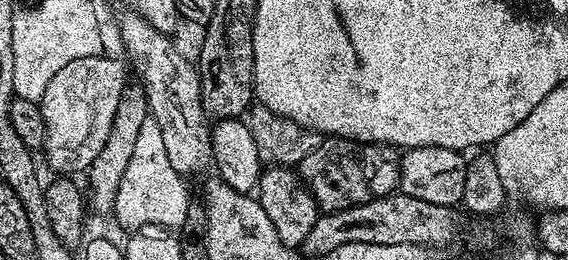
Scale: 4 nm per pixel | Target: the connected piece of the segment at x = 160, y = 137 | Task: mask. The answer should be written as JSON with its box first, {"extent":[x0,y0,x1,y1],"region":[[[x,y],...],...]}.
{"extent":[113,117,192,233],"region":[[[147,117],[140,129],[132,161],[128,161],[124,181],[120,181],[113,218],[118,218],[119,225],[130,231],[126,233],[138,233],[143,229],[181,228],[184,213],[188,213],[188,205],[192,201],[192,195],[186,192],[186,183],[187,180],[178,175],[176,169],[172,169],[172,161],[168,161],[168,153],[164,149],[164,133],[160,133],[160,125]]]}

